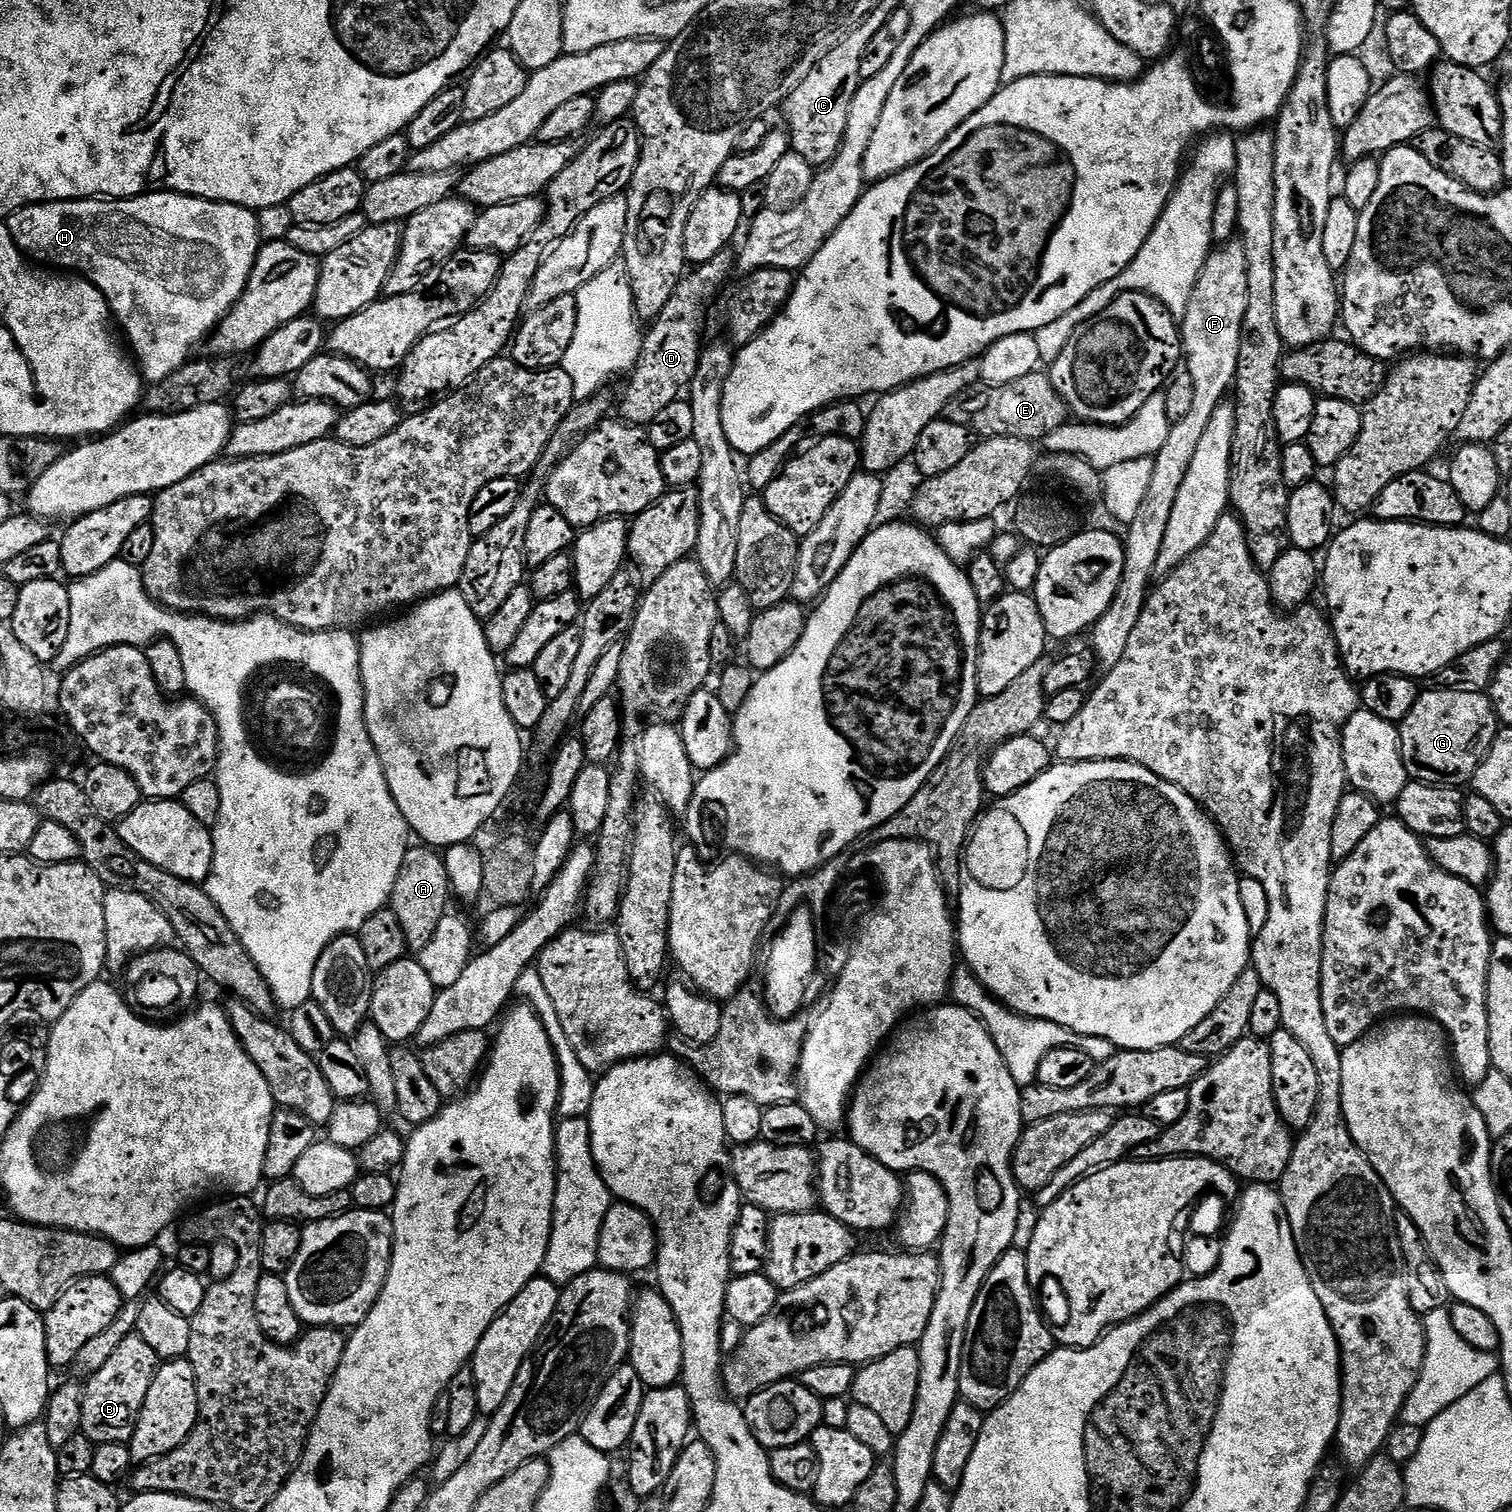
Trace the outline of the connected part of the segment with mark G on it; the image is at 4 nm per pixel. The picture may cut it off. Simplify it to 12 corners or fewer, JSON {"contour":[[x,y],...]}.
{"contour":[[1421,691],[1398,727],[1421,784],[1471,785],[1496,741],[1483,691]]}

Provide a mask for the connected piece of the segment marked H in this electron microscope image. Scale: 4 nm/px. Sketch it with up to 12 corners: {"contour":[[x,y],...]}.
{"contour":[[180,192],[28,204],[25,257],[103,294],[149,385],[246,290],[256,212]]}

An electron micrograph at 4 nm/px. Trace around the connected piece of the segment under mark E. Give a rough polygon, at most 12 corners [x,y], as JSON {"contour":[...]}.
{"contour":[[1047,371],[974,384],[944,416],[977,437],[1043,442],[1069,423]]}

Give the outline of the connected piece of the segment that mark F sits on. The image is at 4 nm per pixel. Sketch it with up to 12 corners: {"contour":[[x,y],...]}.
{"contour":[[1213,247],[1179,321],[1194,403],[1168,429],[1126,525],[1110,606],[1090,629],[1105,669],[1154,584],[1198,441],[1236,383],[1246,250]]}

